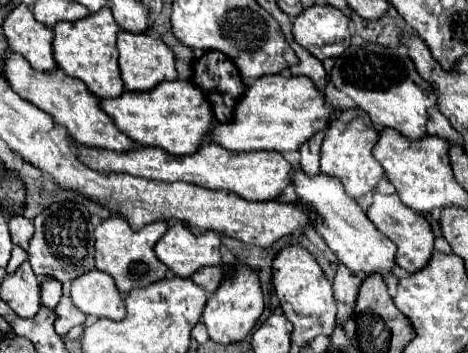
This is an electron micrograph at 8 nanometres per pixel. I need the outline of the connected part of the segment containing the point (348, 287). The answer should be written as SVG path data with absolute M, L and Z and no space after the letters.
M337 265L337 275L335 275L335 281L333 281L333 291L335 291L335 299L339 301L345 301L349 303L351 307L355 305L355 299L357 299L357 291L359 291L359 285L363 283L367 275L365 273L353 273L351 269L347 269L345 265Z

